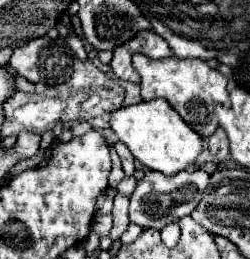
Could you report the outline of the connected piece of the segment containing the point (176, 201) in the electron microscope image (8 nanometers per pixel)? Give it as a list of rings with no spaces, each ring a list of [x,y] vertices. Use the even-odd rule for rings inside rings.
[[[185,169],[179,171],[177,175],[161,175],[157,171],[147,171],[131,195],[129,219],[139,227],[153,227],[153,229],[163,229],[169,223],[177,223],[181,217],[189,215],[197,207],[207,185],[209,185],[209,175],[201,169],[191,169],[191,171]]]

